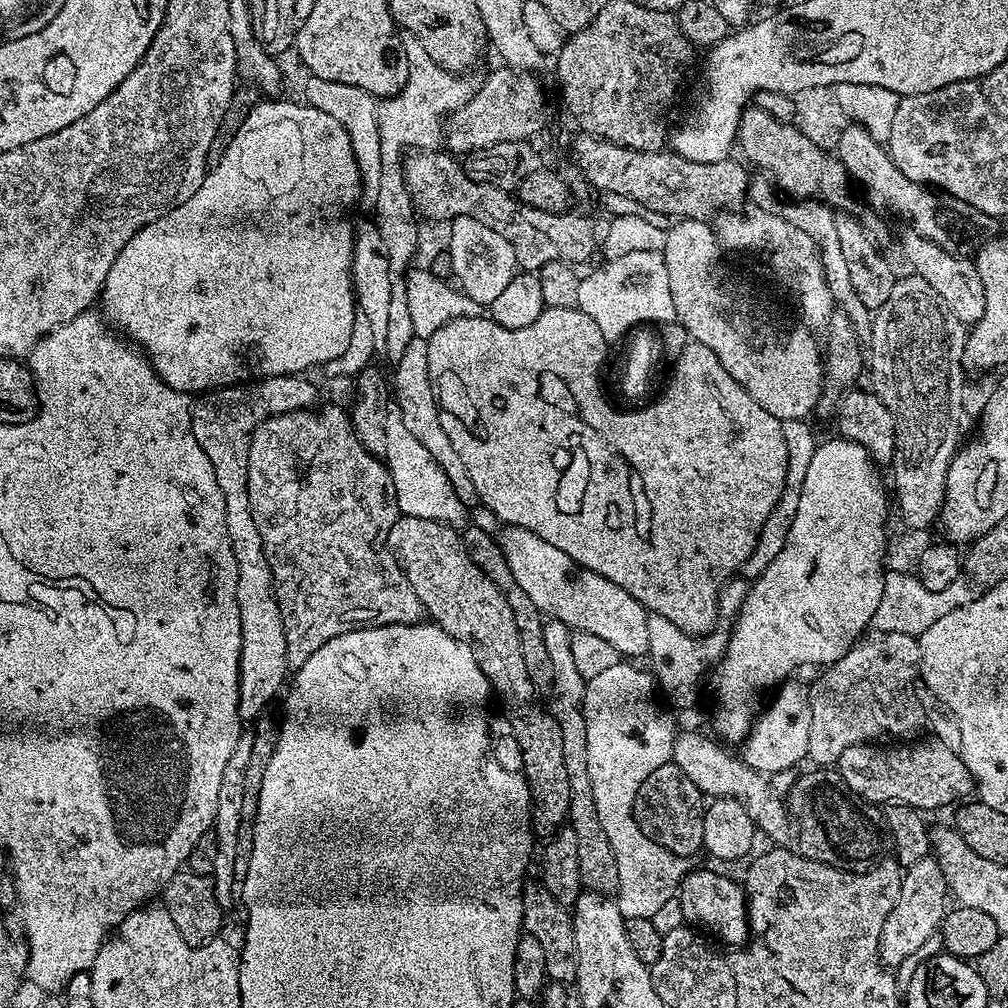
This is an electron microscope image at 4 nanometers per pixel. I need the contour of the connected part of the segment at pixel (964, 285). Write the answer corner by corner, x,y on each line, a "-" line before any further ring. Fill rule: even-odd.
908,230
901,238
900,248
905,258
912,263
911,271
930,282
930,287
936,291
938,298
942,298
942,302
946,302
950,314
954,314
960,324
971,326
978,322
978,318
982,318
982,310
986,310
986,290
982,290
982,278
969,257
967,260
964,256
951,256
947,247
927,240
915,230

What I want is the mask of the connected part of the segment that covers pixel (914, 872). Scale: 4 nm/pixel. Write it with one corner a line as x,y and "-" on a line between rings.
931,855
923,856
918,862
907,865
900,882
898,902
886,918
880,935
880,960
889,969
895,970
908,954
912,954
927,939
937,935
944,914
950,904
948,883

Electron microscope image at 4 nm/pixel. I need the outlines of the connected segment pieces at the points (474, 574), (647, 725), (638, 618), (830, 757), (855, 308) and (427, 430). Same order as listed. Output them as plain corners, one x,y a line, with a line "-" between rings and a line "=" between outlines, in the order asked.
400,515
388,535
388,547
392,549
396,565
404,571
404,577
408,579
410,586
414,586
414,594
418,594
431,621
471,650
482,674
486,674
491,691
500,695
504,712
508,715
508,724
512,727
514,744
521,748
519,763
532,795
532,827
539,835
541,832
541,837
553,835
569,819
570,810
570,780
562,752
562,730
547,707
541,701
540,704
536,701
538,689
532,685
526,672
526,647
520,641
520,628
516,625
516,612
511,604
513,601
500,593
498,586
494,586
494,582
486,578
481,568
474,566
470,554
466,554
461,533
448,524
=
617,662
614,666
610,666
606,670
602,670
602,674
594,674
594,678
587,680
585,686
585,698
584,698
584,714
586,720
586,749
587,749
587,769
590,774
590,783
593,787
594,792
594,803
598,810
598,819
602,822
602,827
606,832
607,838
610,840
611,849
614,850
614,856
618,862
618,886
615,890
615,902
618,906
618,910
624,915
625,920
630,918
646,918
652,920
653,918
659,917
660,912
668,903
673,903
674,897
677,895
680,883
682,879
689,873
690,865
689,861
683,856
676,856
670,850
666,850
662,846
655,844
652,839
640,829
638,822
636,821
636,815
632,813
634,810
634,802
636,801
636,795
638,790
642,786
642,782
646,782
646,778
650,778
652,771
662,763
662,756
660,756
660,740
665,742
671,742
676,739
676,733
678,731
677,725
674,720
664,713
662,705
656,701
656,694
658,695
658,685
656,680
653,679
651,671
635,668
635,663
632,662
=
505,524
499,530
501,531
498,533
500,549
506,558
506,566
510,566
513,585
538,611
545,612
545,617
564,623
568,629
594,634
594,638
602,638
602,642
610,642
610,646
614,646
614,650
621,657
643,657
647,653
649,611
642,607
633,596
626,594
626,590
622,590
622,586
614,586
614,582
610,582
610,578
602,578
602,574
594,574
594,570
581,568
569,556
562,554
562,550
558,550
558,546
550,546
550,542
546,542
546,538
538,538
538,534
534,534
522,526
=
882,632
879,634
869,635
867,638
861,639
856,645
850,649
842,658
838,658
838,662
827,665
823,669
824,672
820,676
820,681
813,688
810,688
810,746
808,747
807,759
813,760
816,766
832,766
839,761
842,750
846,750
850,746
858,746
869,742
879,741
879,736
904,736
900,738
908,738
911,732
916,732
925,723
922,702
918,700
915,688
918,683
918,673
920,670
920,642
917,637
907,636
906,634
890,634
=
756,174
752,181
747,181
746,196
753,201
755,207
764,212
778,214
778,218
786,218
790,226
798,226
798,230
810,234
814,242
820,247
820,261
826,278
826,286
830,288
833,301
838,305
839,311
845,312
852,319
857,329
864,330
870,324
870,309
858,298
854,290
854,282
850,282
850,270
846,267
846,258
842,255
842,242
838,242
838,217
827,204
815,198
785,198
778,191
775,183
767,175
=
412,339
406,346
401,360
394,364
394,370
396,370
396,377
391,377
390,380
391,387
396,387
394,403
400,407
407,429
430,452
430,457
434,458
434,462
445,471
451,485
454,486
455,493
461,496
466,508
475,509
474,506
477,507
480,504
480,495
476,493
470,468
464,465
459,450
452,445
452,440
444,429
445,417
442,415
440,405
436,402
436,395
430,382
427,339

